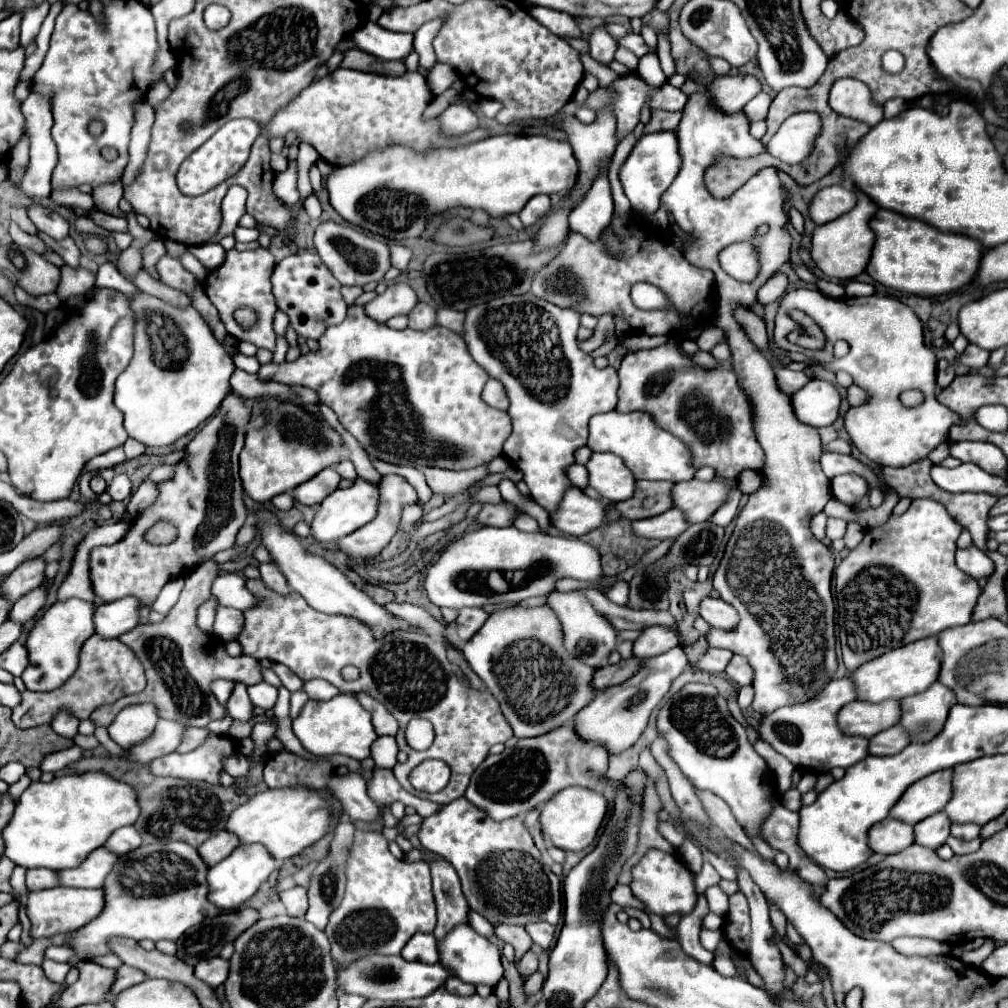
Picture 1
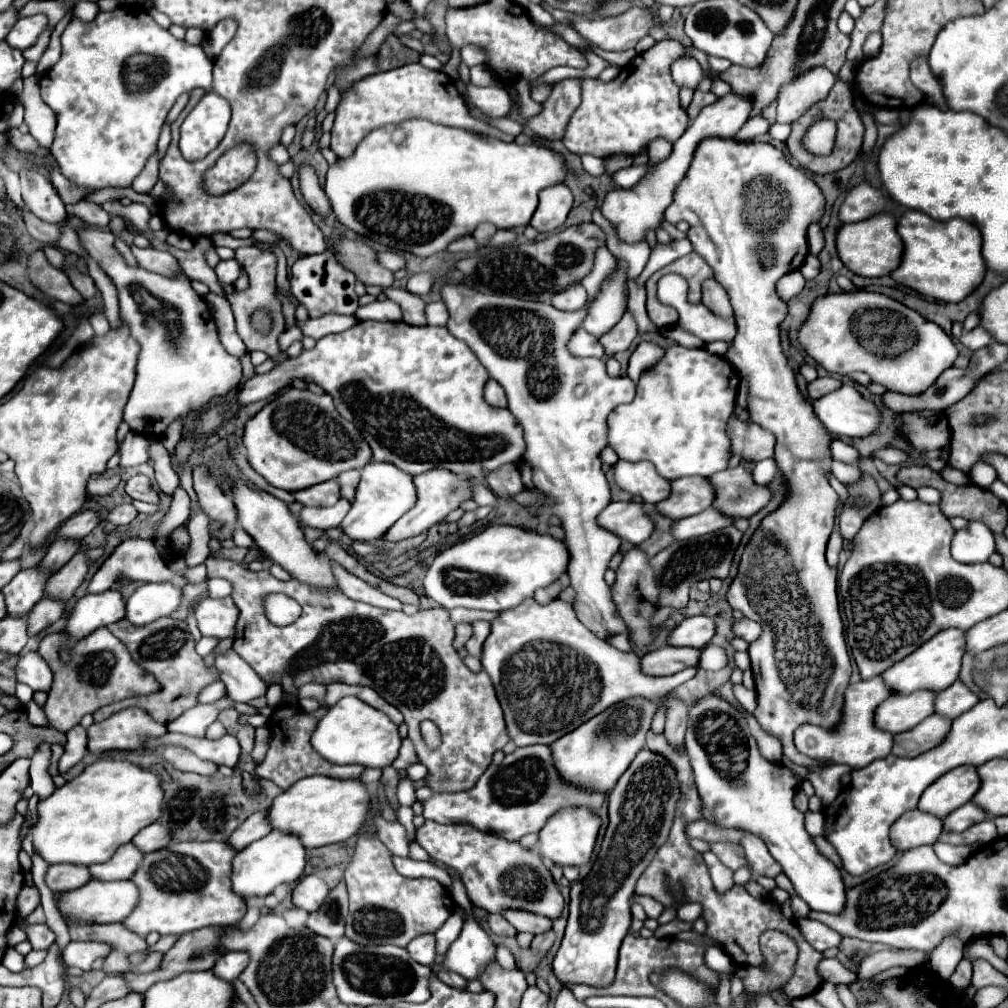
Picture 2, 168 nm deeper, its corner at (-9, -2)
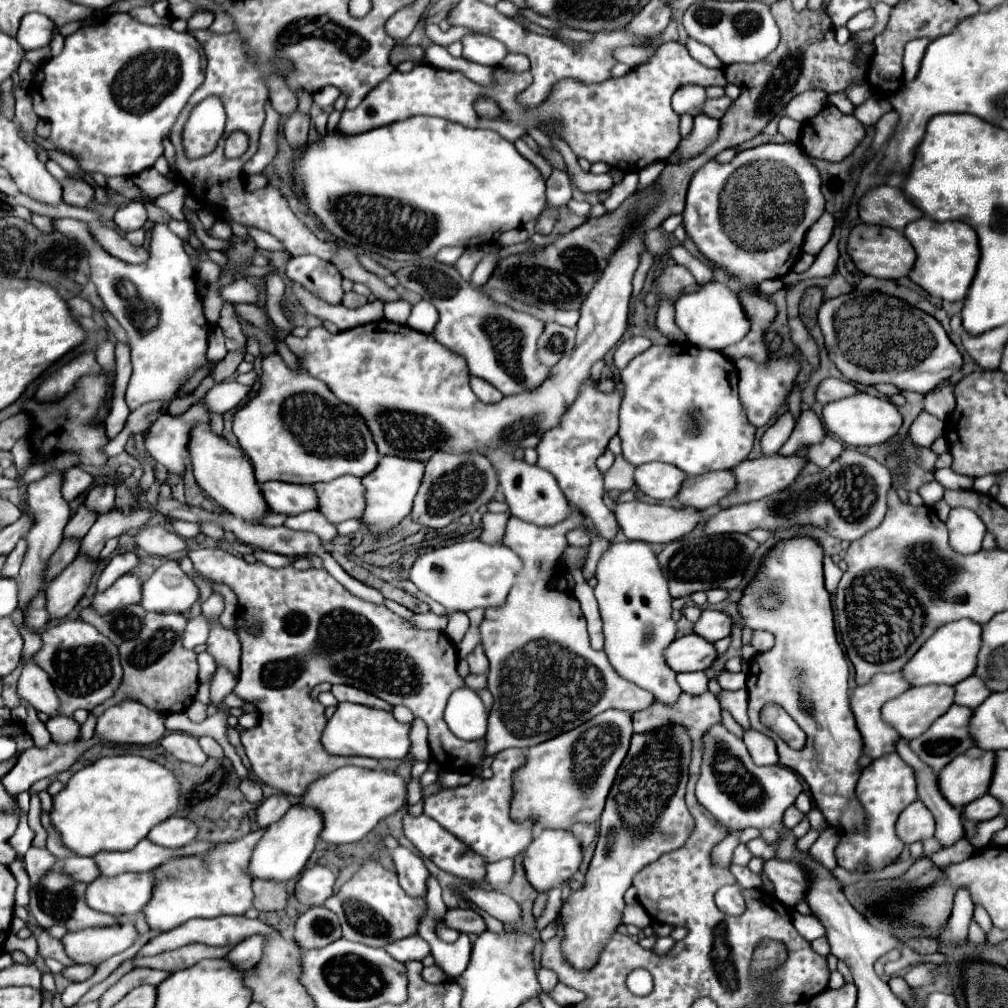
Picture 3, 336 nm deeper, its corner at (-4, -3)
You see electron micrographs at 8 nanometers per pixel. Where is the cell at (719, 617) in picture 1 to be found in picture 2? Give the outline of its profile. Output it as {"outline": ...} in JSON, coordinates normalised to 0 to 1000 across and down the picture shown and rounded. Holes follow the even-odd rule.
{"outline":[[[743,614],[731,616],[731,620],[727,620],[727,626],[731,628],[731,632],[739,634],[741,638],[751,636],[755,632],[755,620],[749,618],[749,616],[743,616]]]}

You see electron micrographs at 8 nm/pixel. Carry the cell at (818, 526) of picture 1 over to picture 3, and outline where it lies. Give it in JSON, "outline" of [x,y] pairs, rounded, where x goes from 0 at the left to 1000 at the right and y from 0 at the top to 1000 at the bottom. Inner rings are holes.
{"outline":[[[817,552],[817,571],[819,571],[819,583],[821,583],[821,587],[827,589],[831,577],[833,577],[835,565],[825,558],[823,552]]]}

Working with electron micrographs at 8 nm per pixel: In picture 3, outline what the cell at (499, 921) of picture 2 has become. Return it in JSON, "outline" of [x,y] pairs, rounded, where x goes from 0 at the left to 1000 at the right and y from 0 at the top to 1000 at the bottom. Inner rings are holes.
{"outline":[[[464,901],[444,903],[440,909],[440,915],[442,915],[442,919],[446,919],[450,923],[460,923],[466,927],[478,927],[482,923],[482,915],[470,903],[464,903]]]}

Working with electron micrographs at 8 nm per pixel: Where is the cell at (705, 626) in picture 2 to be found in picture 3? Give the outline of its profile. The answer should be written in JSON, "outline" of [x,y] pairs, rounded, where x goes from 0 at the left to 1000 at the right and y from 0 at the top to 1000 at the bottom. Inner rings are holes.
{"outline":[[[696,605],[692,617],[688,619],[688,627],[702,637],[710,637],[714,633],[724,631],[724,623],[726,623],[724,611],[710,605]]]}

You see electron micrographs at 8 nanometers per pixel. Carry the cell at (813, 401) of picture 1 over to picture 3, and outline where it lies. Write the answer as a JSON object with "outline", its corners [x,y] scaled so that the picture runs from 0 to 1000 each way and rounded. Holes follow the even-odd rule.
{"outline":[[[851,389],[847,393],[841,393],[841,395],[819,401],[815,405],[815,419],[817,419],[819,427],[823,431],[827,431],[829,435],[833,435],[837,440],[869,442],[869,440],[877,440],[879,437],[883,437],[893,427],[895,413],[883,397],[863,393],[859,389]]]}

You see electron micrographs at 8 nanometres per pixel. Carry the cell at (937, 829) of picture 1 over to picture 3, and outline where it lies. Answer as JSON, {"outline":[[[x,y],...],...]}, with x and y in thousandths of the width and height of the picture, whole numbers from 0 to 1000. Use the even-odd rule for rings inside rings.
{"outline":[[[976,788],[974,792],[962,796],[954,802],[954,812],[962,813],[962,815],[976,815],[976,813],[990,810],[992,804],[994,804],[994,798],[988,792],[984,792],[982,788]]]}

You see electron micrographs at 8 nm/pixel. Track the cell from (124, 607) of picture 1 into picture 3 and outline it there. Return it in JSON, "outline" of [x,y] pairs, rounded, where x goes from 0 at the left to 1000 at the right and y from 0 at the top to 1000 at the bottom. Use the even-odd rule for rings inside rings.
{"outline":[[[173,556],[163,558],[141,581],[139,601],[151,607],[183,607],[196,593],[196,583]]]}

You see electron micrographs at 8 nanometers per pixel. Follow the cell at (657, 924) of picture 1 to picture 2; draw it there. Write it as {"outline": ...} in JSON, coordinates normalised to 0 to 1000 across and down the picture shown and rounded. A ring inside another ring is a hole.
{"outline":[[[628,888],[628,894],[634,896],[634,898],[640,902],[642,910],[646,910],[646,912],[652,912],[652,910],[656,908],[656,904],[658,904],[656,896],[650,894],[648,890],[634,890],[634,888]]]}

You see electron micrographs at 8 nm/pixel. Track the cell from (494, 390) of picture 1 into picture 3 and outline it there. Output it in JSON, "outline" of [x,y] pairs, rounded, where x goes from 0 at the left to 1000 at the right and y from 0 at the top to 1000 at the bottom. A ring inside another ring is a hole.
{"outline":[[[468,373],[466,383],[468,383],[470,391],[472,391],[478,399],[496,399],[496,397],[500,395],[500,391],[496,391],[496,387],[492,387],[486,379],[482,379],[482,377],[478,377],[478,375]]]}

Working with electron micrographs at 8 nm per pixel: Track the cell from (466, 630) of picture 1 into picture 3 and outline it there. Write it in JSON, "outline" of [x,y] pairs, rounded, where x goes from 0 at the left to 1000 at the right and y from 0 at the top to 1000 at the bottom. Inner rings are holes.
{"outline":[[[476,639],[468,645],[468,649],[464,649],[462,657],[464,657],[464,661],[466,661],[468,667],[478,667],[478,669],[482,669],[482,665],[484,665],[484,653],[480,651],[480,645],[478,645]]]}

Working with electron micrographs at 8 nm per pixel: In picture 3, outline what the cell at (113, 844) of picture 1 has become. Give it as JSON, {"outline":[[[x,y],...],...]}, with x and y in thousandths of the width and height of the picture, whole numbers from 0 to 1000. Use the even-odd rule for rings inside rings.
{"outline":[[[177,810],[167,812],[167,815],[159,815],[159,819],[153,819],[147,825],[147,833],[163,841],[185,839],[187,835],[190,835],[192,829],[194,829],[194,819],[190,821],[188,813],[177,812]]]}

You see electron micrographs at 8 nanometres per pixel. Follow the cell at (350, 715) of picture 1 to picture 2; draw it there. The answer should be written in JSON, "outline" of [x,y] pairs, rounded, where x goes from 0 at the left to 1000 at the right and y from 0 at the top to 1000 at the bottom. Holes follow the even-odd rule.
{"outline":[[[340,691],[336,697],[332,697],[324,709],[316,715],[309,739],[314,747],[318,747],[322,753],[332,757],[356,757],[362,761],[386,761],[398,741],[398,731],[394,719],[386,715],[386,711],[374,703],[370,703],[364,697],[358,697],[354,691]]]}

